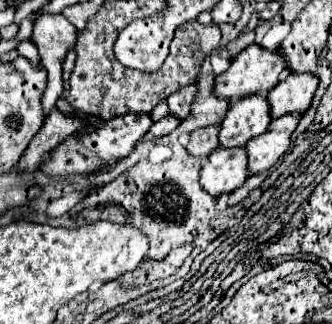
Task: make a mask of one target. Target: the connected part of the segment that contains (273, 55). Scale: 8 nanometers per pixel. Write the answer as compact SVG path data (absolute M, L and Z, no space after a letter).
M249 45L233 59L233 63L225 73L217 75L213 85L213 95L223 97L227 101L249 97L249 95L265 95L263 91L269 91L279 83L279 75L283 69L285 69L285 59L277 51L267 51L259 45Z

